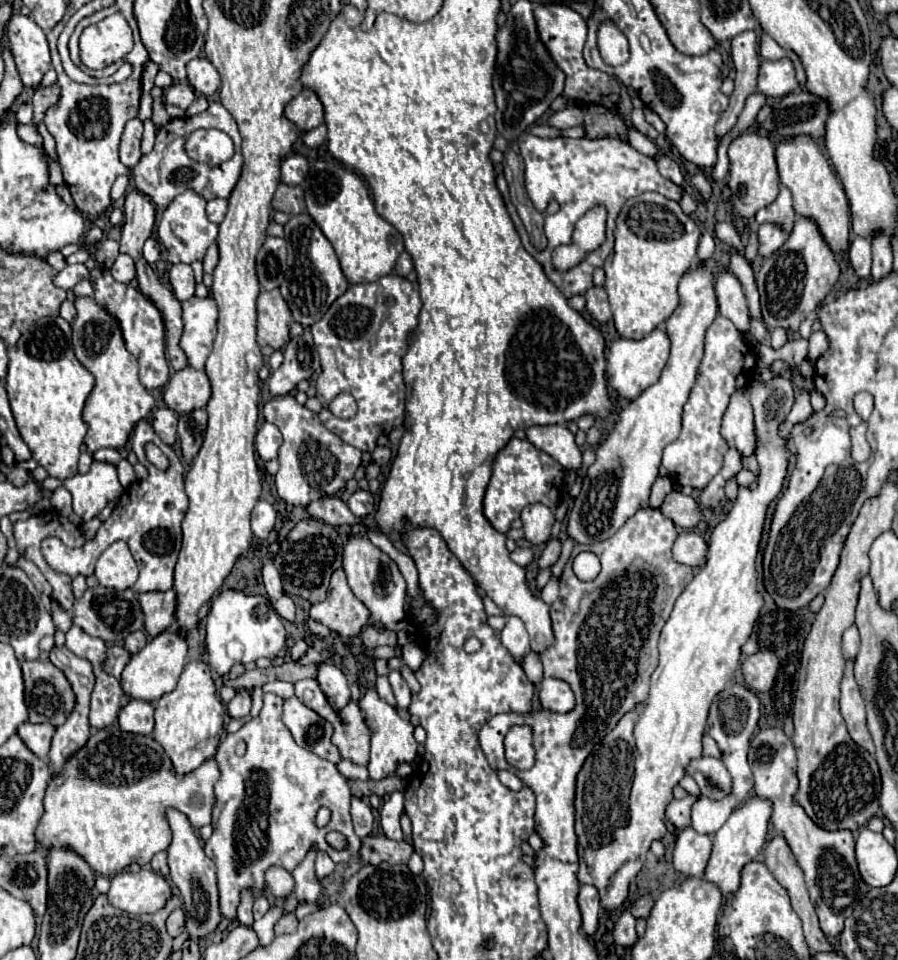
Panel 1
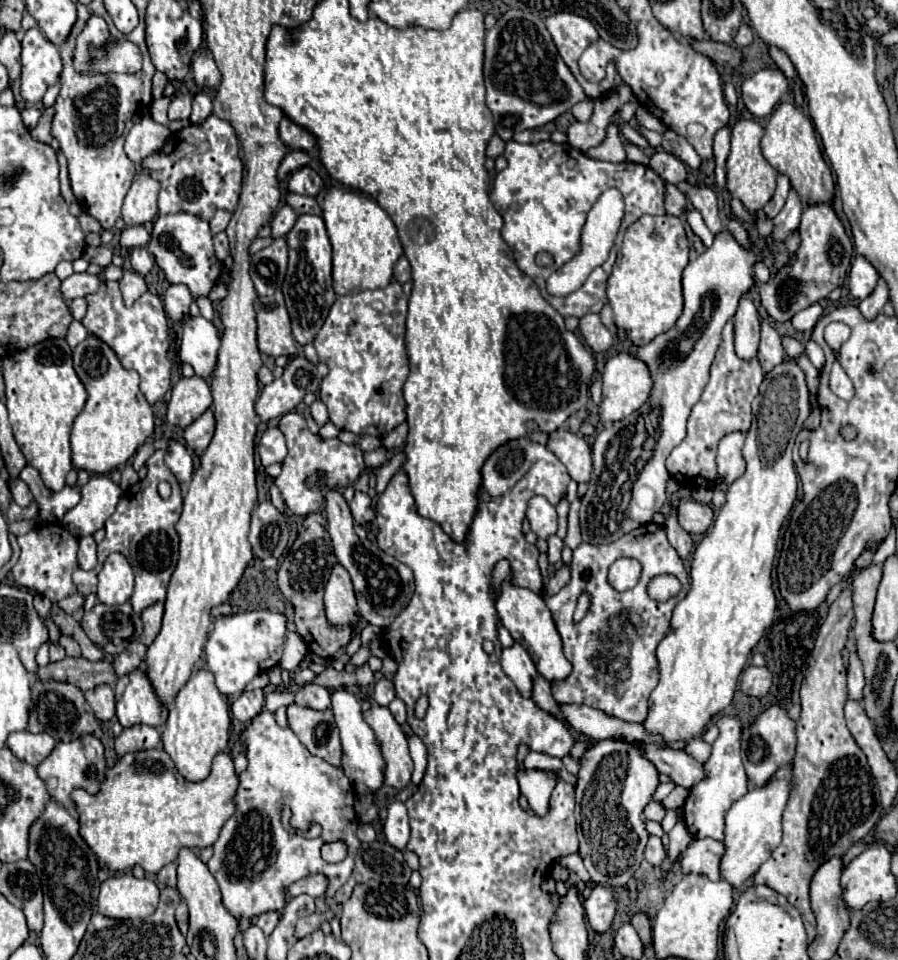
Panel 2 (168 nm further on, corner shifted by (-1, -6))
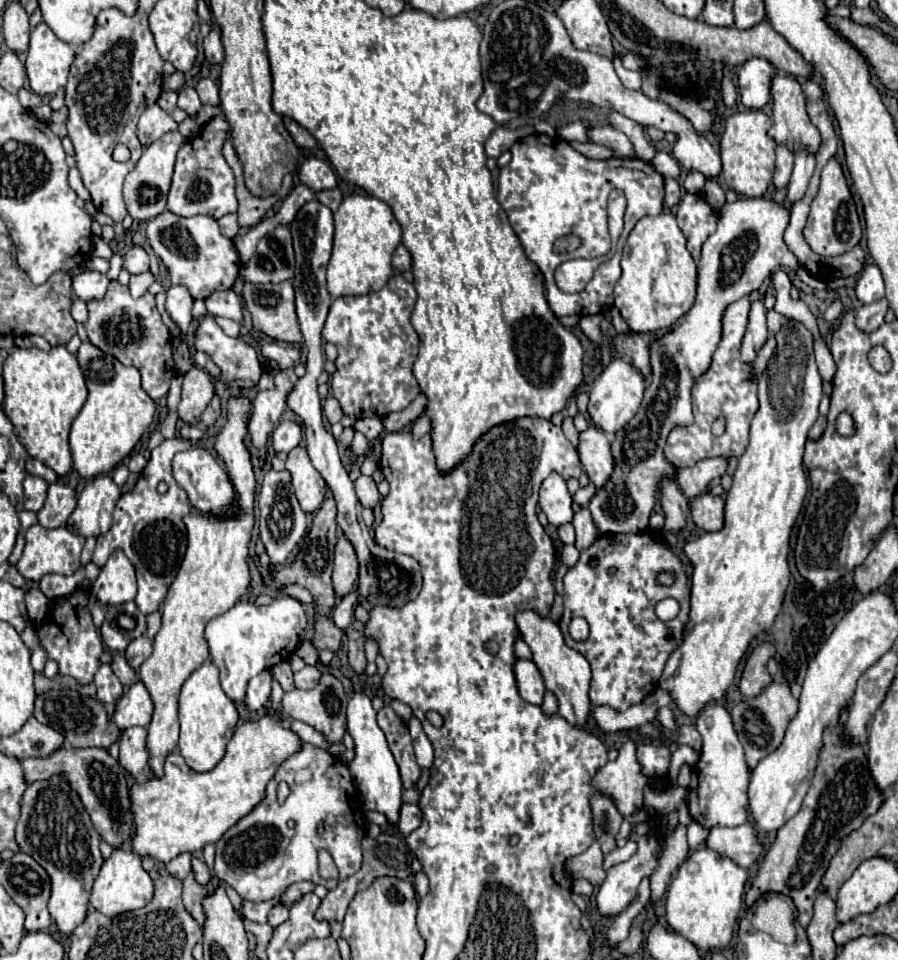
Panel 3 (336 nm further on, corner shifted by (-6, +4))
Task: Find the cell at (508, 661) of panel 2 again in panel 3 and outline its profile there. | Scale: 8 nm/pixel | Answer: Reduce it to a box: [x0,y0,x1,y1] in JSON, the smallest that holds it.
[515,660,545,706]

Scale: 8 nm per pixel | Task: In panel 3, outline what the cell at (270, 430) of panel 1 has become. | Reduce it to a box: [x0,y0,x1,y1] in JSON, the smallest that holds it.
[273,420,303,452]

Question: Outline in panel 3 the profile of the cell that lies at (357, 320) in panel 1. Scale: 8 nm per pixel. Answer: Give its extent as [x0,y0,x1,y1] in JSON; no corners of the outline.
[323,274,421,418]

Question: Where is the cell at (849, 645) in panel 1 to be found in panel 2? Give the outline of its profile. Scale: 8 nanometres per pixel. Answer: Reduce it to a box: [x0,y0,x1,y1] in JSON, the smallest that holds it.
[848,652,864,700]

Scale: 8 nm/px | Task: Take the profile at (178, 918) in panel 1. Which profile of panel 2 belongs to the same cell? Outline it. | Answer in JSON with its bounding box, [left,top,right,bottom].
[176,902,188,934]

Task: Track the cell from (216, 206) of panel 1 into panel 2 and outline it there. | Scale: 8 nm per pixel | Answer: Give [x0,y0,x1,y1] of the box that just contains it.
[210,210,230,234]

